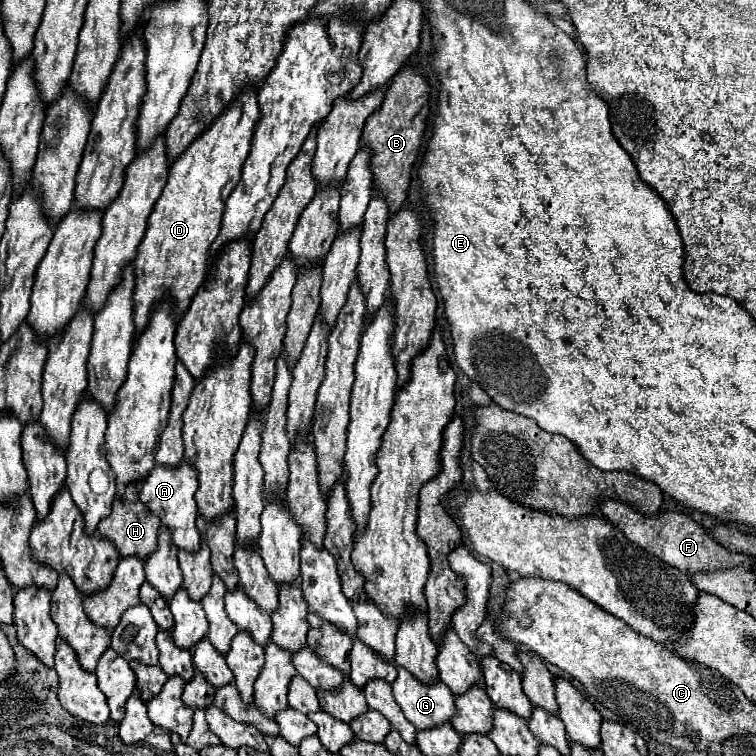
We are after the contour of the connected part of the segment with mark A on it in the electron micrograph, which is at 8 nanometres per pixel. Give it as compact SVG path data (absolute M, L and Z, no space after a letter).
M184 460L178 466L156 464L152 472L142 480L142 486L140 486L140 500L162 520L164 526L170 528L174 544L188 552L196 552L202 540L196 528L196 516L198 516L198 506L194 500L194 494L198 488L196 476L198 472L194 472L194 468L190 468L190 464L186 464Z

